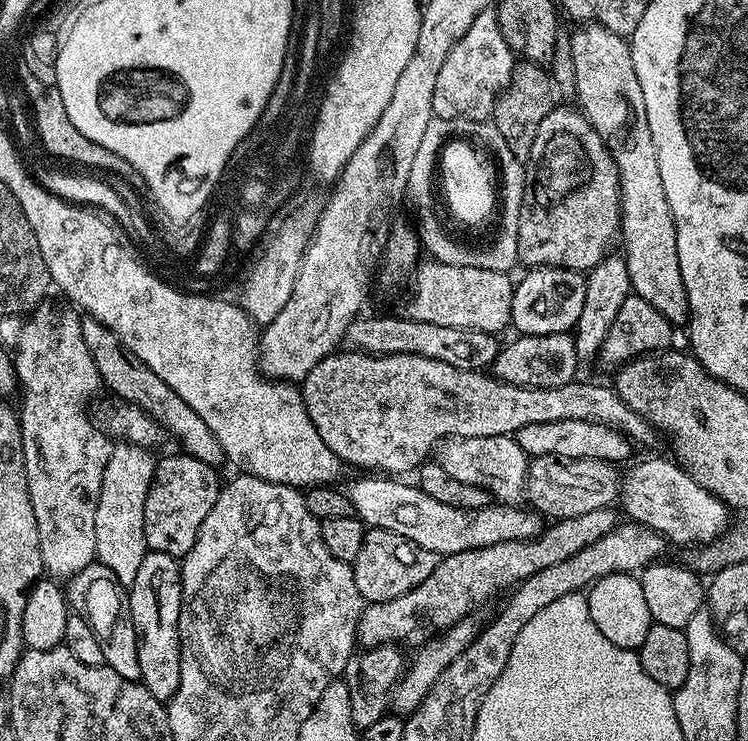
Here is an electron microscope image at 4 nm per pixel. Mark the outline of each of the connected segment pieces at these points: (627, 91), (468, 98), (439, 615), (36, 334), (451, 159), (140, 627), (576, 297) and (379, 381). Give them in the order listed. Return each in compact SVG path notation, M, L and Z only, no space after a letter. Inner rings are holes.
M595 22L577 28L580 29L573 34L572 41L566 44L573 56L575 103L590 126L598 130L614 158L614 166L618 166L619 239L622 244L624 240L622 257L629 272L631 291L650 302L650 306L673 326L687 325L688 295L686 282L682 282L682 266L678 266L678 234L670 202L666 202L666 190L662 190L662 174L658 170L654 138L646 116L646 98L642 98L638 74L634 74L632 45L625 37Z
M495 11L480 12L478 18L470 22L466 34L454 42L454 50L446 54L446 62L442 62L442 70L438 70L438 82L434 82L433 117L446 120L489 119L492 107L510 82L517 63L512 48L506 38L502 38Z
M609 506L590 510L590 514L578 514L574 518L549 523L533 540L498 542L498 546L482 546L478 550L462 550L462 554L450 554L440 559L430 578L414 590L402 594L402 598L390 598L390 602L368 604L356 624L356 639L364 648L376 648L380 644L396 644L408 640L423 628L443 630L458 623L465 616L475 613L479 604L487 602L499 592L507 593L526 578L554 566L554 562L566 562L578 550L586 550L590 542L598 542L617 528L617 509Z
M45 302L39 308L32 309L23 321L18 351L14 356L16 378L22 392L24 388L24 401L18 404L18 415L30 506L34 506L34 522L38 522L44 571L57 582L71 580L74 574L96 560L94 513L98 511L102 474L106 470L106 462L110 462L114 447L109 433L99 427L96 429L88 417L88 403L96 391L101 391L102 385L98 366L94 366L94 358L90 358L86 342L82 342L81 313L75 307L67 307Z
M453 138L442 149L438 174L442 202L444 200L453 218L470 228L482 227L491 218L495 204L496 207L498 204L500 175L497 165L473 141Z
M149 550L126 592L128 609L136 627L140 680L144 688L161 702L172 700L180 685L180 566L181 561L177 557Z
M529 268L523 274L514 284L511 327L525 336L571 333L582 311L585 277L569 268Z
M337 350L322 358L302 382L302 391L310 422L322 434L322 442L334 450L345 465L360 466L376 474L404 474L419 469L433 455L441 442L454 436L512 436L522 426L534 426L534 422L560 422L566 418L582 418L598 422L618 430L633 445L652 444L658 433L646 418L634 414L617 394L615 387L604 384L580 384L573 382L553 388L527 388L497 380L491 374L471 368L450 366L434 358L418 354L390 354L374 356L371 352Z

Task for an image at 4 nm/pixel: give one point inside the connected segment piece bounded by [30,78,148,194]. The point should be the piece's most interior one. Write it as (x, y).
(59, 136)

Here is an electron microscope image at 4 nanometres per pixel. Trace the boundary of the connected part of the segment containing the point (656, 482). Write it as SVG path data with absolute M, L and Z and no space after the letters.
M652 456L623 473L620 482L619 507L629 521L644 524L664 536L665 541L687 546L703 546L723 535L729 527L730 509L714 494L707 492L675 459Z

